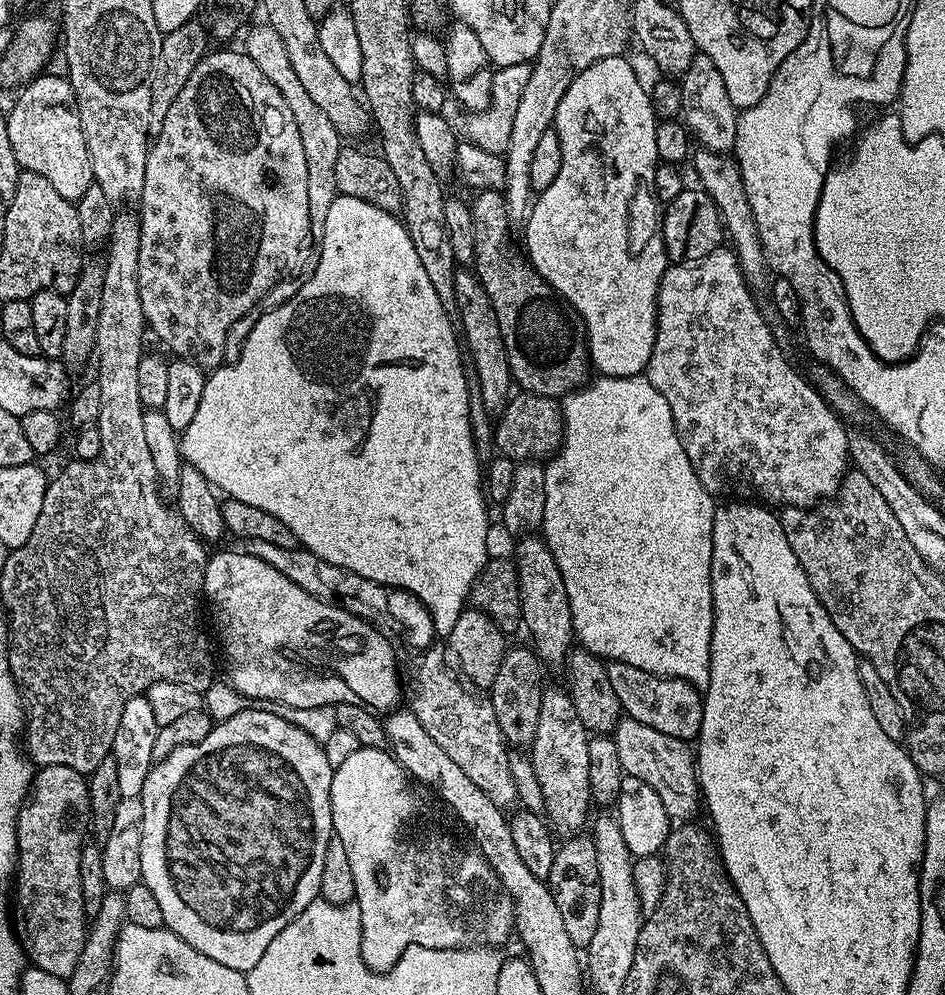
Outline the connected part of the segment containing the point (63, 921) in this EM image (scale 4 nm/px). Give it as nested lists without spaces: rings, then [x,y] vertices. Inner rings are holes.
[[[43,765],[35,773],[16,823],[14,927],[27,959],[46,974],[65,978],[74,974],[88,937],[90,918],[82,902],[78,866],[89,832],[90,798],[85,773],[70,770],[70,766]]]

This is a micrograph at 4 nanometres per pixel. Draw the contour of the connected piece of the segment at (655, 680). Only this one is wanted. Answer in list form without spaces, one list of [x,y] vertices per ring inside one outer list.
[[[621,660],[611,661],[607,669],[610,686],[613,687],[614,694],[618,694],[618,702],[627,719],[654,726],[654,730],[685,742],[695,741],[699,737],[704,698],[701,689],[691,680],[655,676],[652,672],[638,670],[638,666],[630,666]]]

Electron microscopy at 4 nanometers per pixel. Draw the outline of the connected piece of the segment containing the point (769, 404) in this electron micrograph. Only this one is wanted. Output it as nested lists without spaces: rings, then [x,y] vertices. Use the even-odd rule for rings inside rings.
[[[718,247],[710,254],[706,254],[706,258],[702,258],[701,260],[689,264],[684,262],[669,263],[668,268],[664,271],[664,277],[662,278],[660,289],[658,290],[658,302],[656,303],[656,337],[654,338],[652,357],[650,358],[650,362],[646,369],[648,383],[651,391],[656,391],[653,393],[655,393],[659,399],[663,400],[665,404],[670,406],[670,414],[674,418],[674,426],[676,427],[678,438],[682,442],[682,450],[686,450],[686,458],[690,458],[690,466],[694,466],[694,474],[698,474],[698,482],[702,482],[702,486],[707,492],[712,493],[713,497],[721,498],[720,496],[732,496],[728,498],[739,498],[744,502],[763,502],[768,506],[777,506],[776,504],[780,504],[779,506],[811,506],[817,502],[823,502],[835,496],[838,489],[840,489],[840,481],[844,479],[845,471],[850,464],[850,457],[848,455],[848,431],[845,423],[841,420],[841,417],[833,411],[831,405],[820,396],[820,393],[816,391],[815,387],[813,387],[805,377],[804,381],[803,378],[792,369],[791,362],[784,357],[787,356],[785,349],[778,346],[778,342],[772,333],[772,327],[768,325],[765,313],[760,313],[760,308],[756,305],[755,298],[757,299],[753,289],[749,288],[748,281],[744,279],[743,271],[740,269],[740,263],[736,260],[735,251],[733,251],[731,247]]]

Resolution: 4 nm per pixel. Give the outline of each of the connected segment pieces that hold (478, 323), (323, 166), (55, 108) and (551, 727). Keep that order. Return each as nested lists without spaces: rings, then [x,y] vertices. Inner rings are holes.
[[[468,266],[461,267],[456,273],[454,298],[458,302],[458,328],[462,333],[462,344],[470,357],[471,368],[478,374],[482,402],[488,413],[499,414],[513,395],[514,381],[506,354],[506,342],[502,338],[502,326],[498,326],[498,314],[494,314],[494,302],[490,302],[490,294],[486,294],[480,277]]]
[[[260,22],[257,28],[247,29],[248,37],[242,45],[243,51],[278,86],[282,98],[290,106],[290,114],[294,114],[294,122],[298,122],[298,134],[302,134],[302,150],[306,150],[306,199],[310,201],[310,222],[313,233],[323,233],[326,213],[330,210],[330,205],[337,198],[336,183],[334,182],[334,165],[338,163],[338,154],[342,147],[342,137],[340,132],[326,118],[325,112],[306,94],[305,87],[302,86],[298,74],[294,74],[294,66],[290,66],[290,58],[286,54],[286,45],[282,38],[278,38],[278,33],[266,22]]]
[[[41,74],[29,80],[19,89],[20,97],[17,98],[16,105],[10,110],[7,109],[10,146],[14,146],[14,158],[23,171],[42,174],[42,178],[46,178],[46,182],[50,182],[50,186],[54,186],[54,190],[62,194],[62,198],[75,202],[80,200],[82,194],[86,194],[88,187],[94,183],[90,166],[90,150],[86,150],[86,134],[82,130],[72,83],[63,75],[48,75]]]
[[[545,687],[542,694],[542,711],[538,713],[538,731],[530,745],[530,759],[534,775],[542,786],[544,812],[553,829],[561,828],[564,834],[576,834],[589,823],[588,807],[594,797],[590,786],[590,733],[578,718],[567,687]]]

